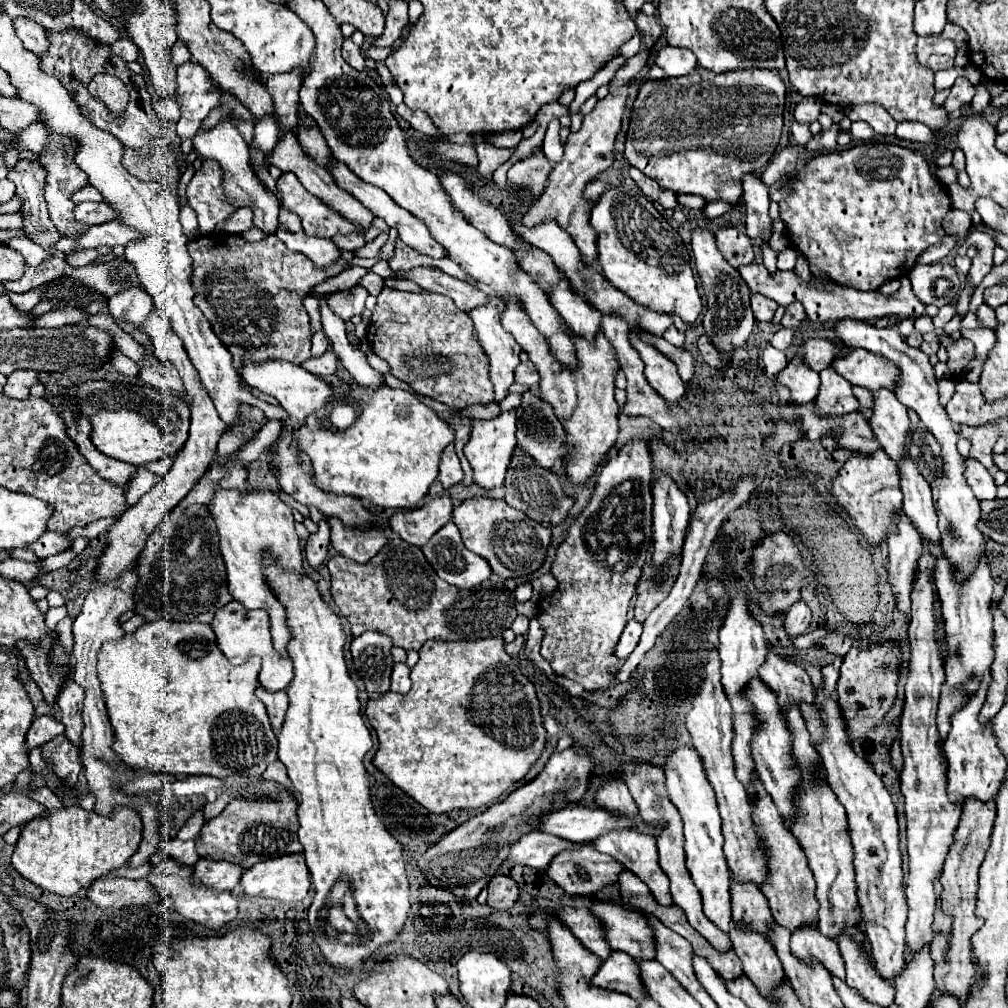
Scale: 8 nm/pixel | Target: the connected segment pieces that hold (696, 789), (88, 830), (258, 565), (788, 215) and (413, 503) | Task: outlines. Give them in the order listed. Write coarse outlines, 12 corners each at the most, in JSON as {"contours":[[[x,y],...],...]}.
{"contours":[[[702,758],[666,760],[666,788],[686,836],[704,914],[730,932],[722,822]],[[74,804],[26,822],[12,866],[74,896],[124,866],[142,820]],[[216,486],[208,512],[228,592],[270,614],[288,656],[284,606],[262,578],[262,552],[302,572],[292,508],[268,488]],[[924,156],[812,158],[780,202],[810,272],[856,290],[944,238]],[[352,388],[294,430],[314,482],[416,508],[454,426],[412,392]]]}

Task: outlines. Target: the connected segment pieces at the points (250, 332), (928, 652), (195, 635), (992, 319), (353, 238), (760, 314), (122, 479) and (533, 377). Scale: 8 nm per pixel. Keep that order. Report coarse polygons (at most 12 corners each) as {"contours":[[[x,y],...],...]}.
{"contours":[[[272,234],[188,244],[196,306],[238,362],[310,358],[318,268]],[[934,556],[910,612],[902,712],[906,952],[932,942],[962,808],[946,794]],[[144,622],[98,654],[134,770],[260,776],[260,658]],[[983,303],[976,315],[980,327],[996,328],[995,311]],[[338,234],[332,238],[338,248],[354,252],[366,244],[362,234]],[[752,294],[752,312],[758,322],[772,322],[778,304]],[[78,418],[76,444],[100,478],[128,488],[136,468],[106,458],[90,442],[90,422]],[[522,362],[516,382],[538,386],[540,374],[532,362]]]}

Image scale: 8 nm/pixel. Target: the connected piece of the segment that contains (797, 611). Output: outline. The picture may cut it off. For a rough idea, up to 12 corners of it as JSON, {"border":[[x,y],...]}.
{"border":[[804,600],[796,602],[784,618],[790,638],[810,626],[810,608]]}

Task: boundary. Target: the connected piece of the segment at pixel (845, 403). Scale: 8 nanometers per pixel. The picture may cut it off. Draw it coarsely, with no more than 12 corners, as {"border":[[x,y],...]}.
{"border":[[820,372],[814,408],[822,416],[858,410],[858,400],[838,372]]}

